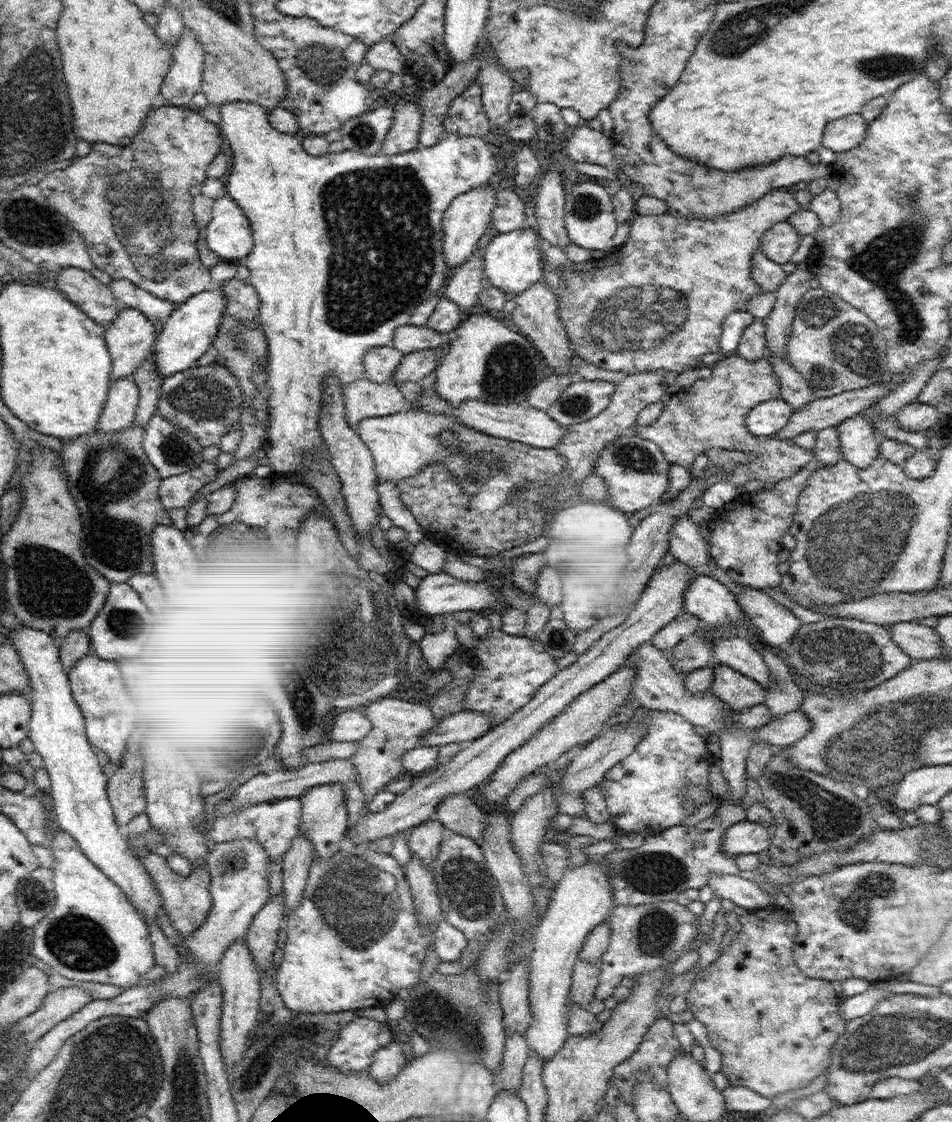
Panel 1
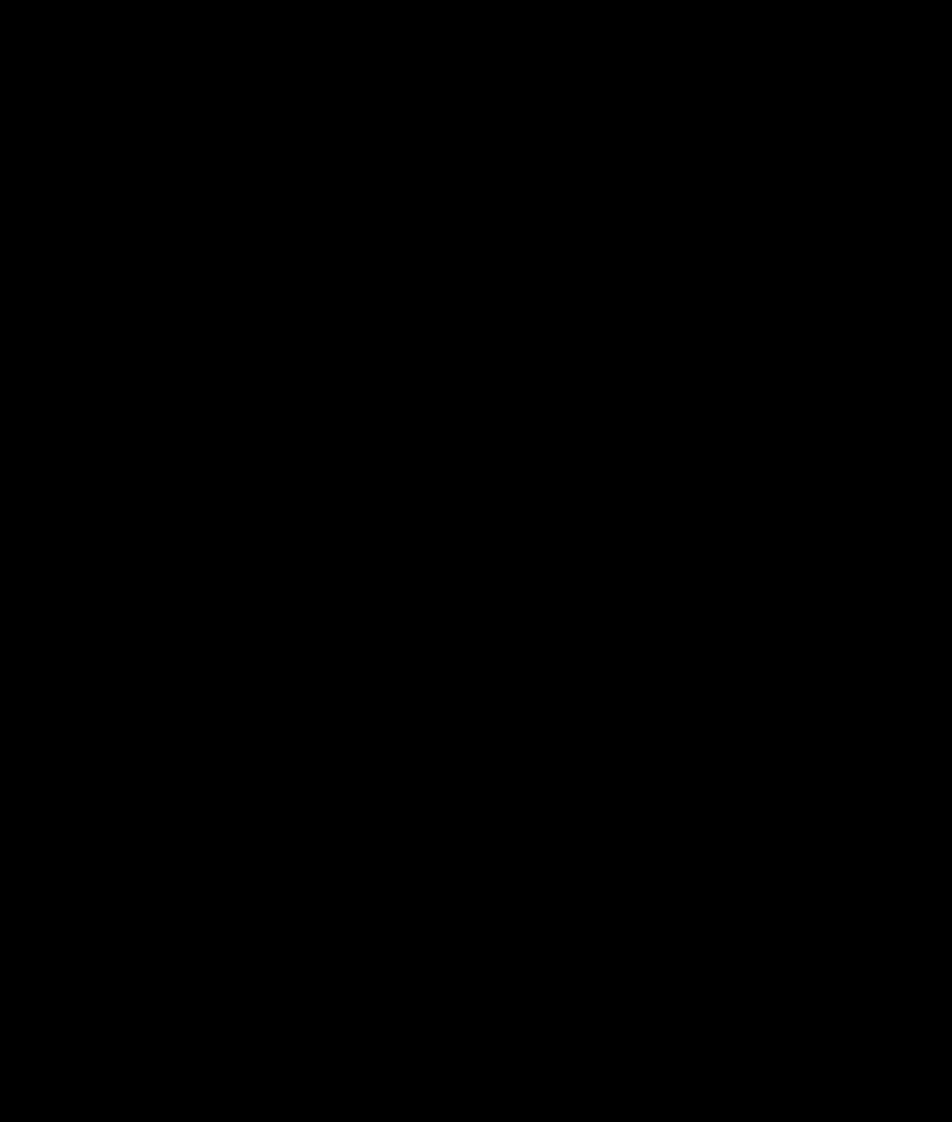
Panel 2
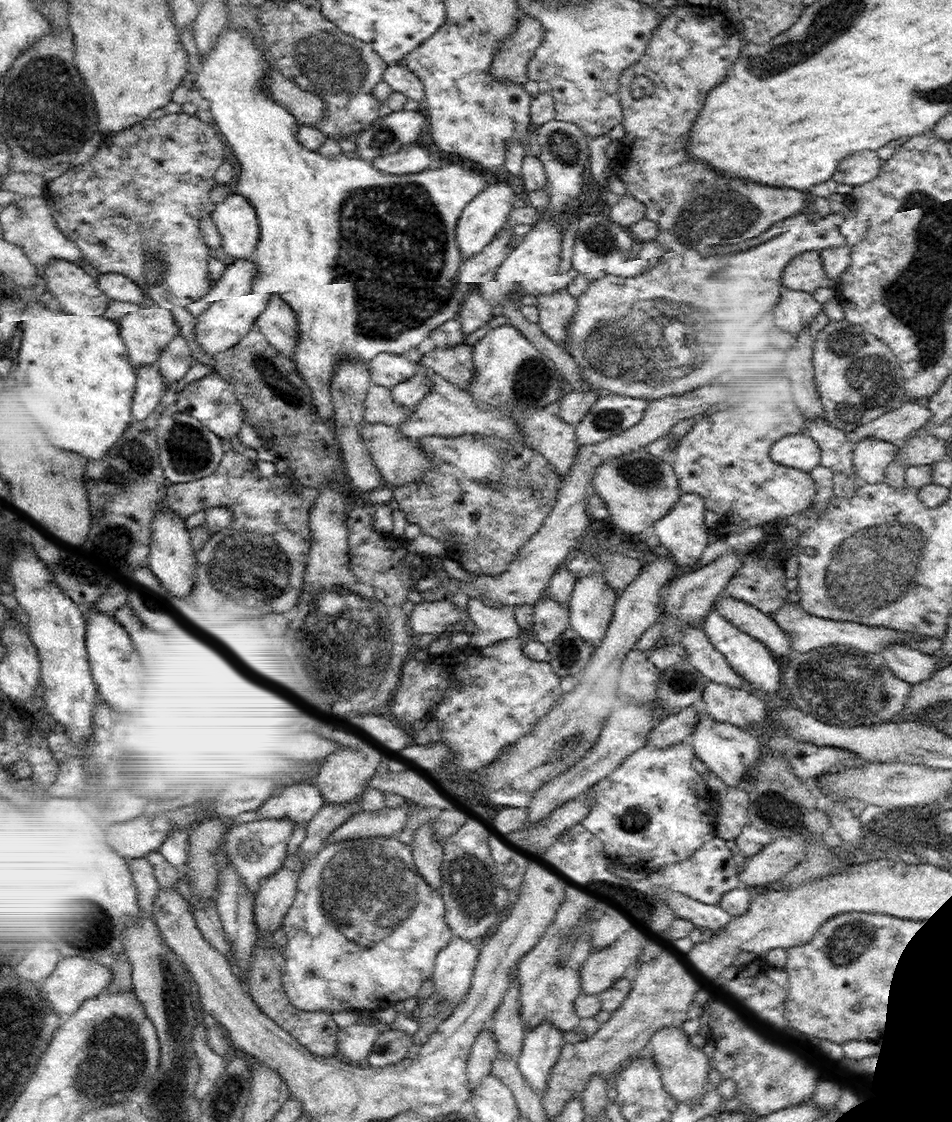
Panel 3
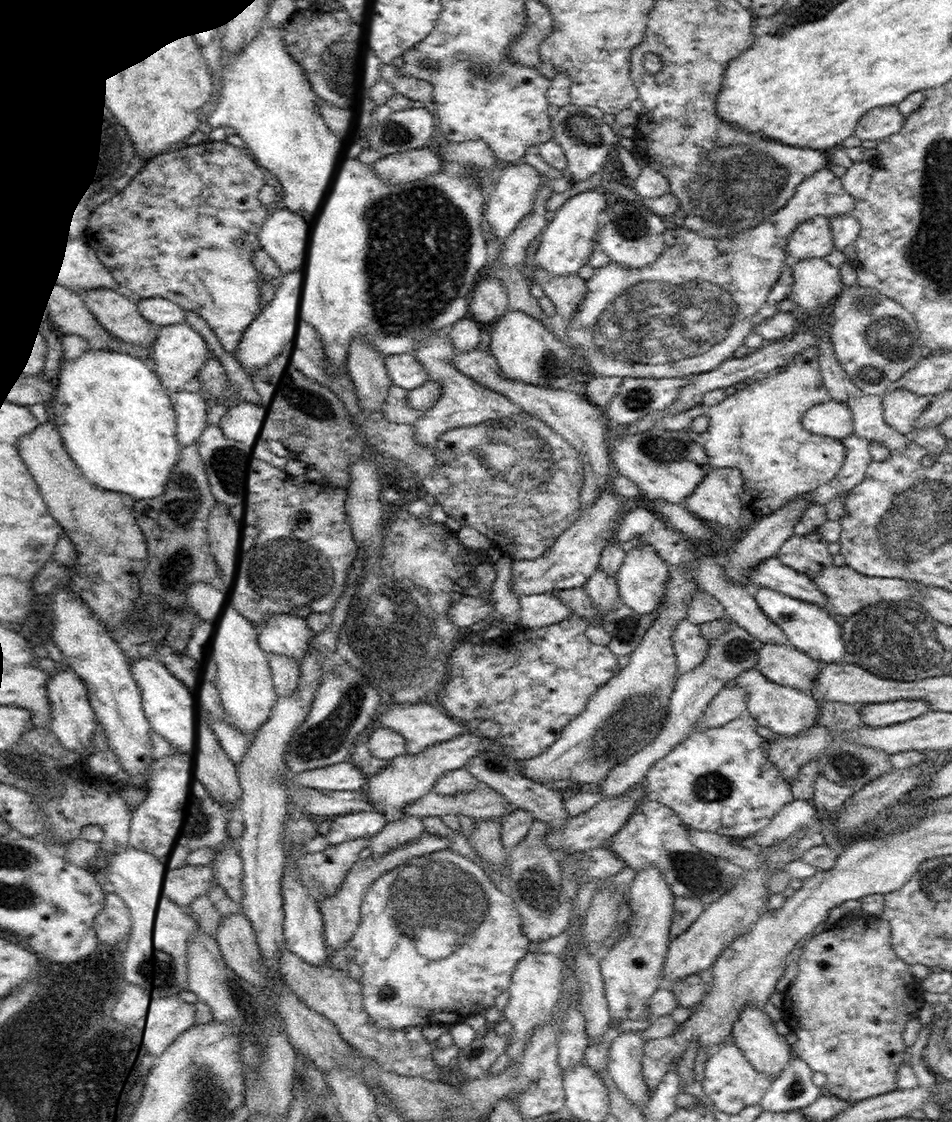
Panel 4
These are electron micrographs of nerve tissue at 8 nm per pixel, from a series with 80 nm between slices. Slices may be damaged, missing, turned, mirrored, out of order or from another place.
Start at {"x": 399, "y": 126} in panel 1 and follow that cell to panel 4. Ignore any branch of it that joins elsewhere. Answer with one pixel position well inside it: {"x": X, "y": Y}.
{"x": 402, "y": 168}

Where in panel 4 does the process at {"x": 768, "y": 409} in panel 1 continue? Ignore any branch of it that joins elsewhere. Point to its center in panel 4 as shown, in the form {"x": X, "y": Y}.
{"x": 832, "y": 419}

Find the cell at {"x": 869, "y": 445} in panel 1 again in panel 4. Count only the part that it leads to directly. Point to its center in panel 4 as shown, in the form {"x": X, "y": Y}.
{"x": 903, "y": 408}

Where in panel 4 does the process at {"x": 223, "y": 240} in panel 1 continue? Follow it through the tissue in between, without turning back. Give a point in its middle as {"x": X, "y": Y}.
{"x": 287, "y": 238}

